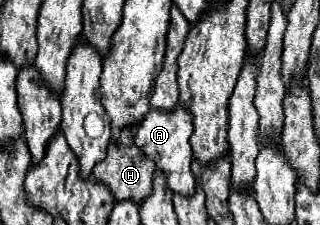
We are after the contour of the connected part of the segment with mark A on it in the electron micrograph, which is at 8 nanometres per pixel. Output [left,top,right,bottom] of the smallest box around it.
[135,104,197,196]

